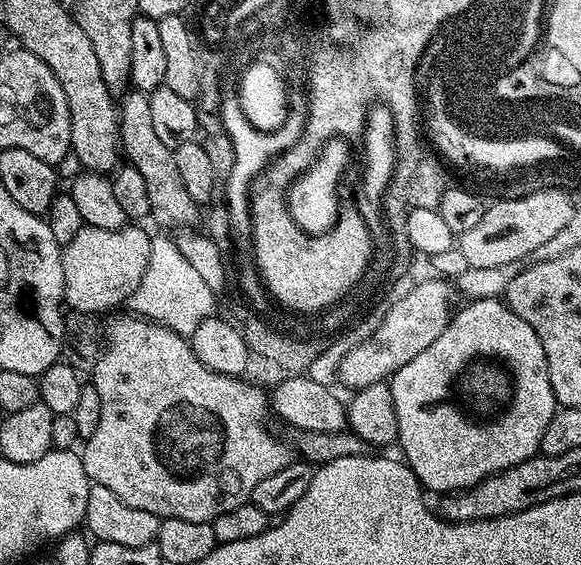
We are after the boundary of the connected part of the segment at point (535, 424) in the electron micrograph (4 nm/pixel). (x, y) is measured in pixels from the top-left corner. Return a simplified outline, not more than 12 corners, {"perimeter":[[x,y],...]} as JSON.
{"perimeter":[[505,300],[388,381],[423,490],[539,456],[544,347]]}

